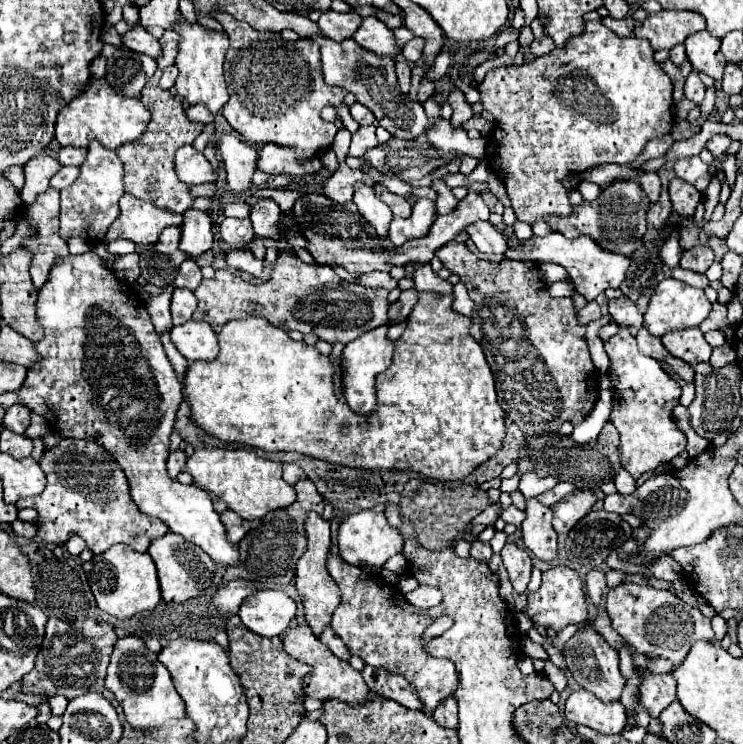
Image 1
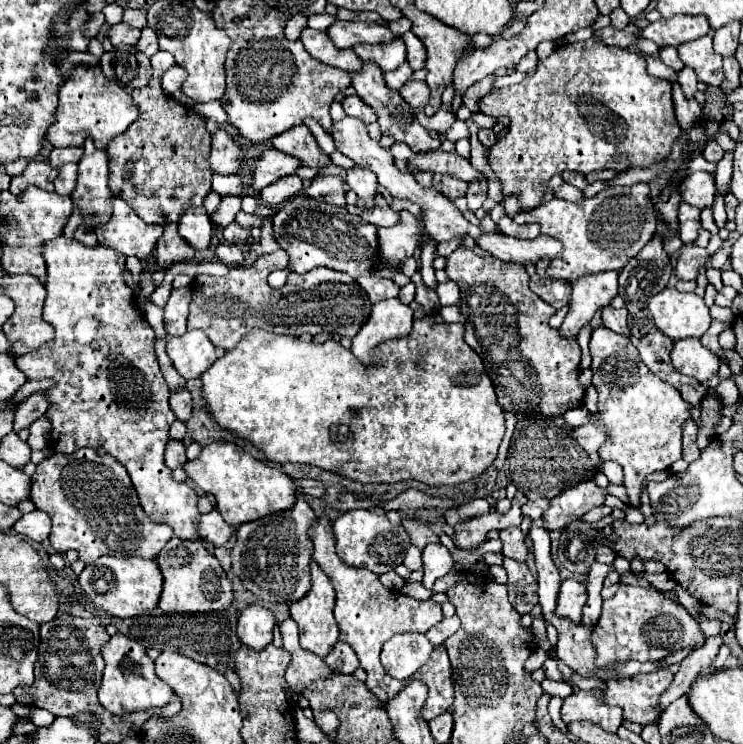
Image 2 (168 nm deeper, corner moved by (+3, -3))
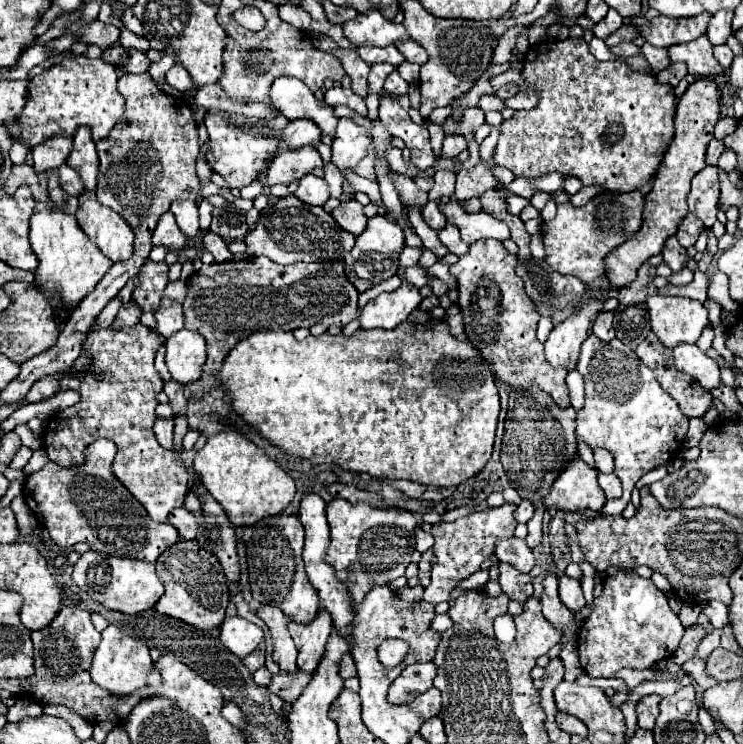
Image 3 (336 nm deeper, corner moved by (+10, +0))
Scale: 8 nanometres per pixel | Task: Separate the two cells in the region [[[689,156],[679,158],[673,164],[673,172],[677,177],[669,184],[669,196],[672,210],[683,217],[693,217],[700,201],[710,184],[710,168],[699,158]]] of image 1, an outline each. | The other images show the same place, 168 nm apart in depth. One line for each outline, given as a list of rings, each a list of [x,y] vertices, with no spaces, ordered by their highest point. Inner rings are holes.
[[[689,156],[688,158],[679,158],[673,164],[673,172],[681,180],[695,186],[699,193],[705,193],[708,184],[710,184],[710,168],[699,158],[700,156]]]
[[[679,177],[673,178],[669,184],[669,196],[672,203],[672,210],[683,217],[693,217],[700,201],[702,193],[696,190],[695,186],[688,184]]]

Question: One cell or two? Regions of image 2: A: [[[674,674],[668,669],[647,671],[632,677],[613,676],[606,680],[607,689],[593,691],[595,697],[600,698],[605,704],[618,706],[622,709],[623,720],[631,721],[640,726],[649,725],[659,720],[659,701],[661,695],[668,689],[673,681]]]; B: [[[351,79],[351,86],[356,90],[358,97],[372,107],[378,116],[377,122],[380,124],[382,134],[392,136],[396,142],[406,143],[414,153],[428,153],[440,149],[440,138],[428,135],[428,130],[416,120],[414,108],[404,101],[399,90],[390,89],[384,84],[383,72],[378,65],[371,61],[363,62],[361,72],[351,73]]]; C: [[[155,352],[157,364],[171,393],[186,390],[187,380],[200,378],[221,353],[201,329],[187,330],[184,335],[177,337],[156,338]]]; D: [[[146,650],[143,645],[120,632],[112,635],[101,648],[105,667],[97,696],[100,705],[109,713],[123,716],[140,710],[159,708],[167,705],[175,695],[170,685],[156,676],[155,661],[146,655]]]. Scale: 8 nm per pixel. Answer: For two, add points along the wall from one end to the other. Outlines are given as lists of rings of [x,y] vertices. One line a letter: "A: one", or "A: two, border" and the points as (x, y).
A: one
B: one
C: two, border (167, 338), (165, 353), (173, 368), (186, 380)
D: one

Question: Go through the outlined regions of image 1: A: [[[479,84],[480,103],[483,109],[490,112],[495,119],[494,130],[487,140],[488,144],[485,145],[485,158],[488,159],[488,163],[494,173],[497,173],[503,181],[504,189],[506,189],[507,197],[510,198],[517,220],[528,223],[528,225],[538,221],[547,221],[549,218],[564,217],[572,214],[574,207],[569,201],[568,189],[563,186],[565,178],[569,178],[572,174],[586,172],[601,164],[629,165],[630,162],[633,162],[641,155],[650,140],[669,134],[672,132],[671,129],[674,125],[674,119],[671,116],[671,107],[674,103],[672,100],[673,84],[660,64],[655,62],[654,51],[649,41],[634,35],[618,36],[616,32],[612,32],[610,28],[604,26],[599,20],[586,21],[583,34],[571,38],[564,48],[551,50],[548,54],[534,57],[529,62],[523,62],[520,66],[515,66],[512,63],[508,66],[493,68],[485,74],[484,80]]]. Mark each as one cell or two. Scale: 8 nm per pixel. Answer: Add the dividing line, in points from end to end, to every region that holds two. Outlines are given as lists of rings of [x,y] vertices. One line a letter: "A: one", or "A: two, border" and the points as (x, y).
A: one

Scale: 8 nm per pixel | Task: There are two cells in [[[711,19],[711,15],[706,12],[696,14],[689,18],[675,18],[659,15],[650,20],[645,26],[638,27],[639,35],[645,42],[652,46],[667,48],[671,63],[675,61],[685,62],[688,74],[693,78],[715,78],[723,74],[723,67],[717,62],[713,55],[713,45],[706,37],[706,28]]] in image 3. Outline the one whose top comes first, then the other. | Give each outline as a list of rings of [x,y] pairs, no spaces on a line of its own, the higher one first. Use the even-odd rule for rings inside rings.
[[[706,12],[689,18],[659,15],[645,26],[638,27],[639,35],[652,46],[670,48],[706,35],[711,15]]]
[[[706,35],[698,36],[695,40],[683,44],[675,44],[668,48],[671,63],[685,62],[688,74],[693,78],[715,78],[723,74],[723,67],[713,55],[713,45]]]

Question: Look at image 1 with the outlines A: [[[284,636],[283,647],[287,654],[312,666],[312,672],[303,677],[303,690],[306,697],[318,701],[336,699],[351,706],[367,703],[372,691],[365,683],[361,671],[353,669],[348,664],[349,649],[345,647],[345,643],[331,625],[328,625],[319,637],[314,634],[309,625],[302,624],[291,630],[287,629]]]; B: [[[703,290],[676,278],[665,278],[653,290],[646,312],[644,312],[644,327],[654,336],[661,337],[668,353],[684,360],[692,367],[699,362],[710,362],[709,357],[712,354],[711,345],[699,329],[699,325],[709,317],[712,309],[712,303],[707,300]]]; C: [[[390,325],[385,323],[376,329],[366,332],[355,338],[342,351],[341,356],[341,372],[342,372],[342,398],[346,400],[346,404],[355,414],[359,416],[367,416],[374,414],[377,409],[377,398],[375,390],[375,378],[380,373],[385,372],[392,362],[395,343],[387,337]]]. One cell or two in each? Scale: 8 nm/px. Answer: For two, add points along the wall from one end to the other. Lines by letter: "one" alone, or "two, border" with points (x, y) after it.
A: two, border (318, 637), (335, 655), (347, 661)
B: two, border (698, 327), (695, 325), (670, 329), (661, 337)
C: one

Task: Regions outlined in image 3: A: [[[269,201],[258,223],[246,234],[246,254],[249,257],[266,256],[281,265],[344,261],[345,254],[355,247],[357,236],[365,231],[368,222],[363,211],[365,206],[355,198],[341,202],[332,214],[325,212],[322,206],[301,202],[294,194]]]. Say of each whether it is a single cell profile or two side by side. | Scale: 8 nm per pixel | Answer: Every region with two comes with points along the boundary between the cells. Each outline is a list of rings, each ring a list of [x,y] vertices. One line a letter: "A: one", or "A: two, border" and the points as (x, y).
A: two, border (332, 214), (332, 217), (339, 225), (356, 236)

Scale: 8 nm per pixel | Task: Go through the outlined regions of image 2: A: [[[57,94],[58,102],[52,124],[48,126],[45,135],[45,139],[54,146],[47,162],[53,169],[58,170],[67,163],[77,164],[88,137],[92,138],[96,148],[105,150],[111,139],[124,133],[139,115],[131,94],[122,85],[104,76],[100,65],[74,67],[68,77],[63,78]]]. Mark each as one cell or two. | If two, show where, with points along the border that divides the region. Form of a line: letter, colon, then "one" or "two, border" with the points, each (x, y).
A: two, border (82, 147), (63, 146), (54, 148)

